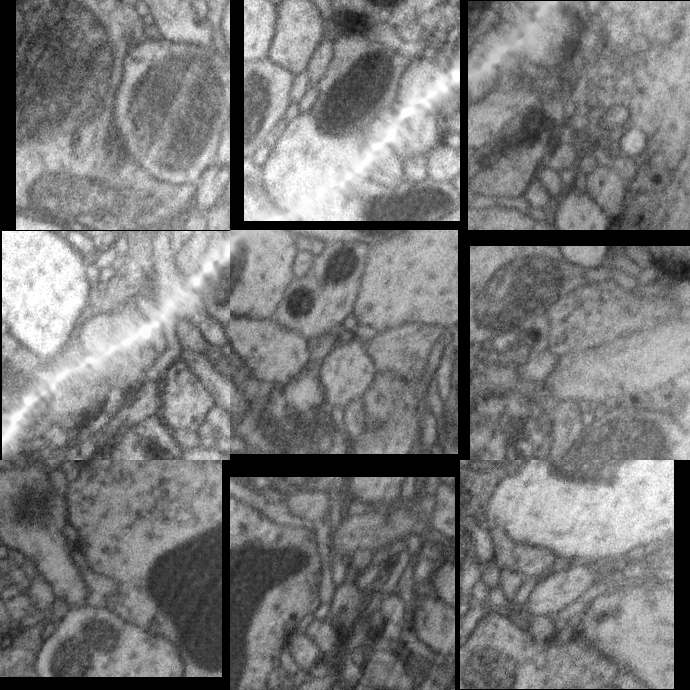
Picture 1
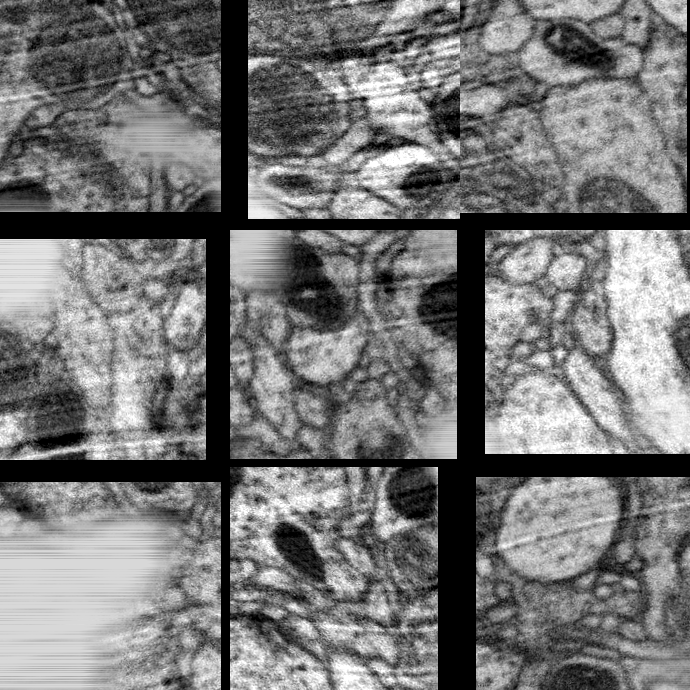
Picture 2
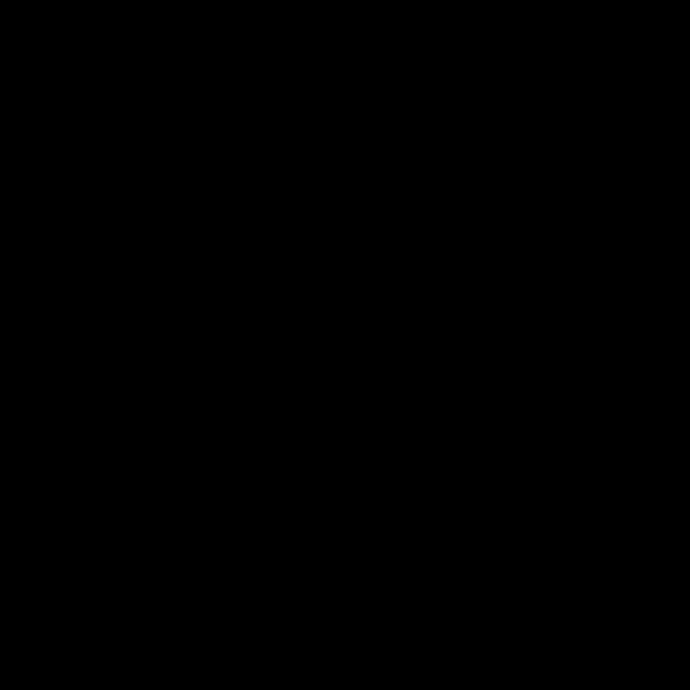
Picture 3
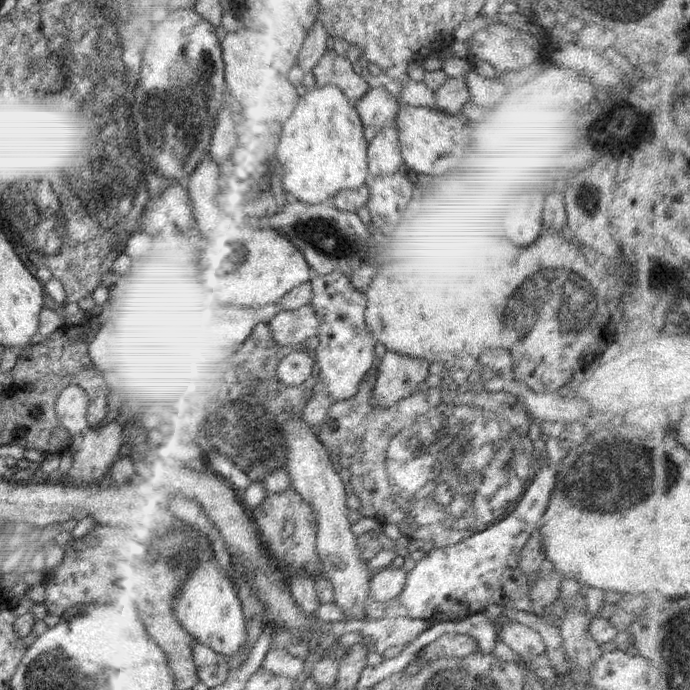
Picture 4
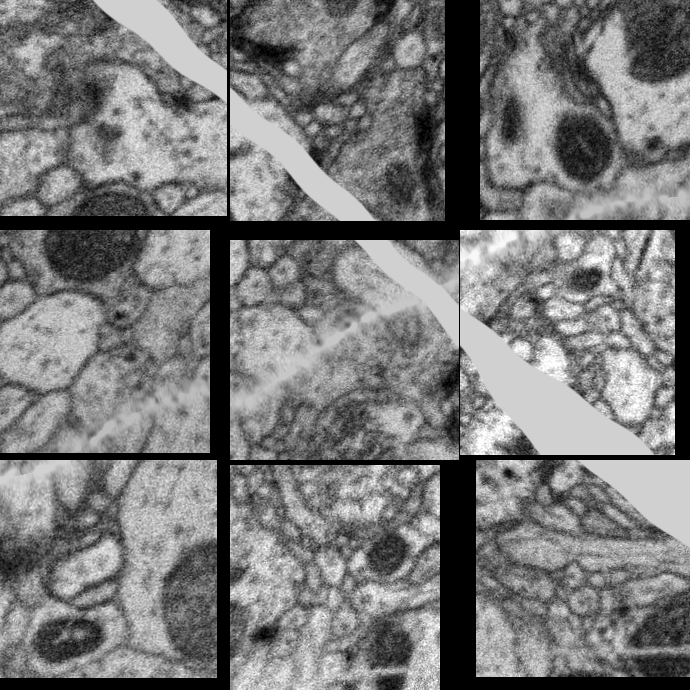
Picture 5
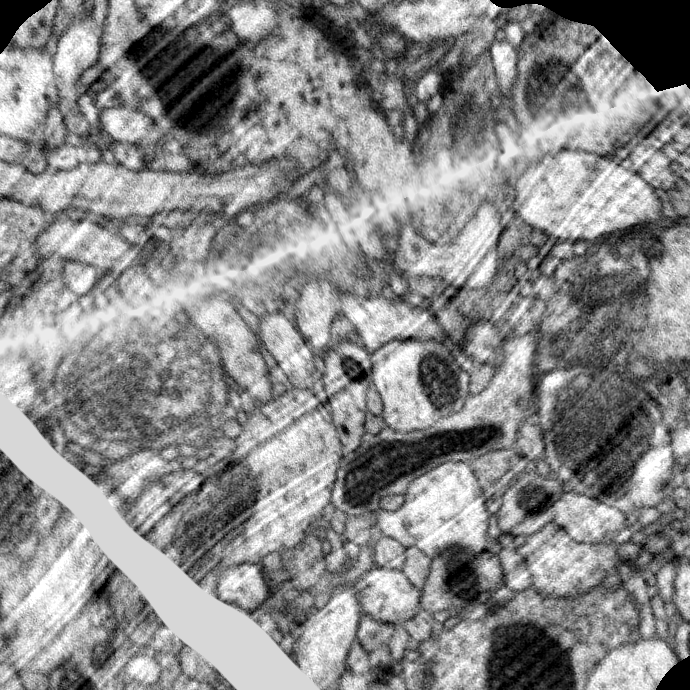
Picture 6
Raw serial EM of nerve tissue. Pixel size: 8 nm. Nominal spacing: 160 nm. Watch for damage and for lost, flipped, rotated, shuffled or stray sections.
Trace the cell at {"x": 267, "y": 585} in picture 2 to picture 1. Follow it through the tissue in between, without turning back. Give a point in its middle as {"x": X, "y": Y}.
{"x": 372, "y": 531}

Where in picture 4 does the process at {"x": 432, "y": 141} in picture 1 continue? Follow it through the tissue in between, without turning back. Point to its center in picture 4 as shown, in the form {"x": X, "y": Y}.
{"x": 385, "y": 156}

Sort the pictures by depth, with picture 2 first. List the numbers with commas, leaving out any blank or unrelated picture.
2, 1, 6, 4, 5

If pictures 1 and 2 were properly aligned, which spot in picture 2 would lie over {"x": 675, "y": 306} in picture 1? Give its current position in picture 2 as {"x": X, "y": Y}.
{"x": 152, "y": 416}

